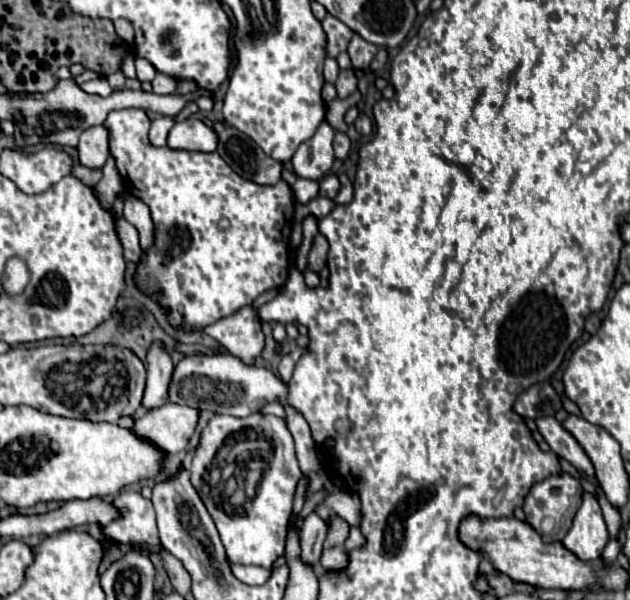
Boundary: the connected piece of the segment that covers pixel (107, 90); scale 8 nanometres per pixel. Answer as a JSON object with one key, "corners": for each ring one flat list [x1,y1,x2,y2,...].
{"corners":[[98,77,98,79,94,79,94,81,86,81,86,83,82,85,82,89,84,89,86,93,96,93,96,95,100,95,100,97,108,97,108,95,112,93,112,87,108,85,108,81,106,81,104,77]]}

